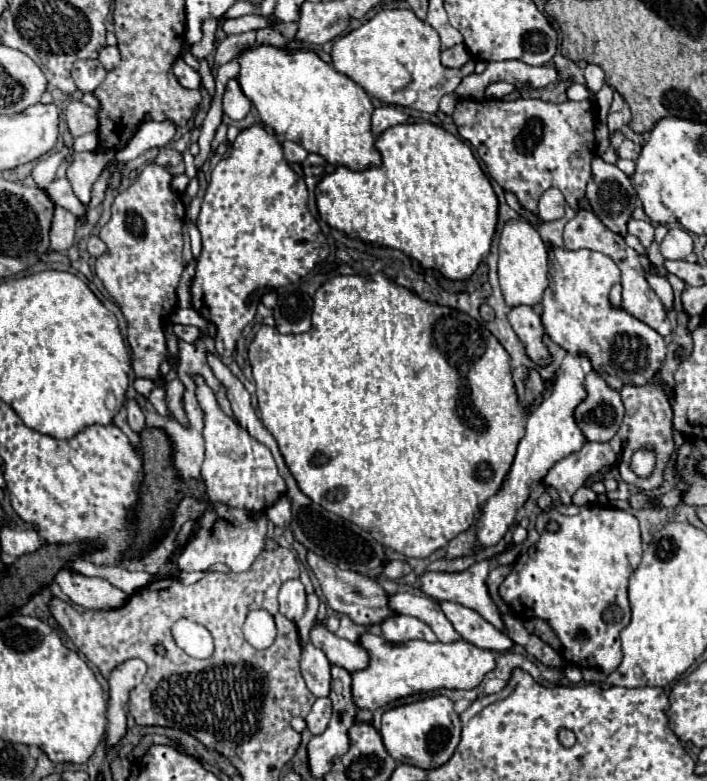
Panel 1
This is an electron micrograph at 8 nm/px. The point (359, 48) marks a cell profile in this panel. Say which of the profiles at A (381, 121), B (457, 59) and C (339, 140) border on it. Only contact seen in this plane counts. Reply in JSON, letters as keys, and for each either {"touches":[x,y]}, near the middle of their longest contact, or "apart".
{"A":{"touches":[390,104]},"B":{"touches":[444,64]},"C":{"touches":[353,80]}}

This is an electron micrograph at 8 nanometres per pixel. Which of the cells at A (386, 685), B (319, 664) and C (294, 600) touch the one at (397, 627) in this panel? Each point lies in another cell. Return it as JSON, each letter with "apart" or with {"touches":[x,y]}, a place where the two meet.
{"A":{"touches":[407,640]},"B":"apart","C":"apart"}

